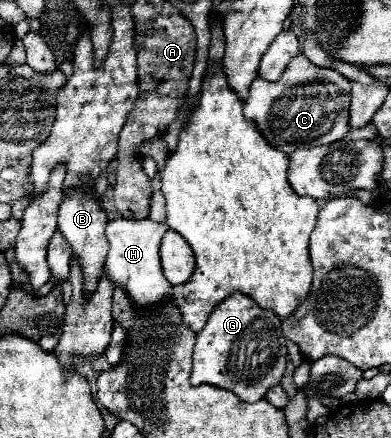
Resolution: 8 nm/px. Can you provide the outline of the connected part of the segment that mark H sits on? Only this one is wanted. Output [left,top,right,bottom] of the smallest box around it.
[104,219,172,309]

